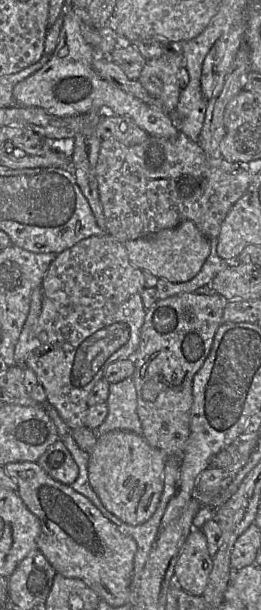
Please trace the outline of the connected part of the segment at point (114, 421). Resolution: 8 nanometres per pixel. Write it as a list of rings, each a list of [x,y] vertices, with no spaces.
[[[132,377],[110,383],[106,403],[108,413],[95,431],[98,436],[114,430],[141,434],[141,422],[137,414],[137,392]]]

